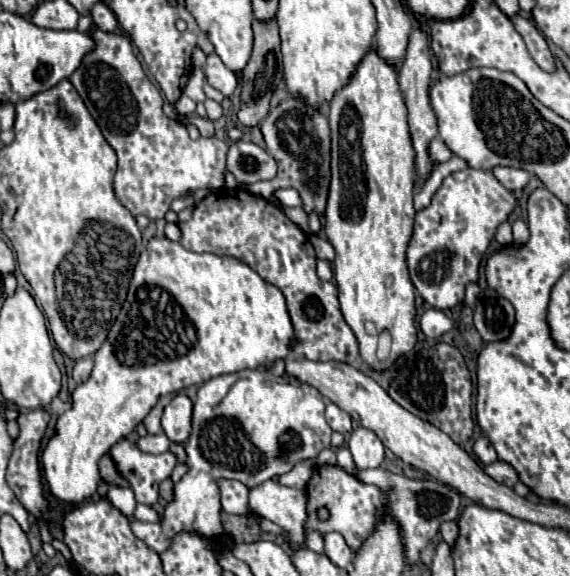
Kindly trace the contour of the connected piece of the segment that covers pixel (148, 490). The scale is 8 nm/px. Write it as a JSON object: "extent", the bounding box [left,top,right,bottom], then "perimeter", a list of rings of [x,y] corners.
{"extent":[110,440,178,506],"perimeter":[[[120,440],[110,448],[120,474],[132,484],[136,500],[152,506],[158,500],[158,484],[168,478],[178,464],[174,454],[146,454],[130,440]]]}

